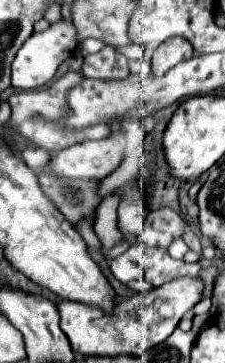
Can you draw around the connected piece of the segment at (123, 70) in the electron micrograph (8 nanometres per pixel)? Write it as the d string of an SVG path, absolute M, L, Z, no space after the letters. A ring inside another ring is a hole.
M106 46L104 50L84 58L82 74L92 80L124 80L130 74L128 64L130 60L126 56L118 54L112 46Z

